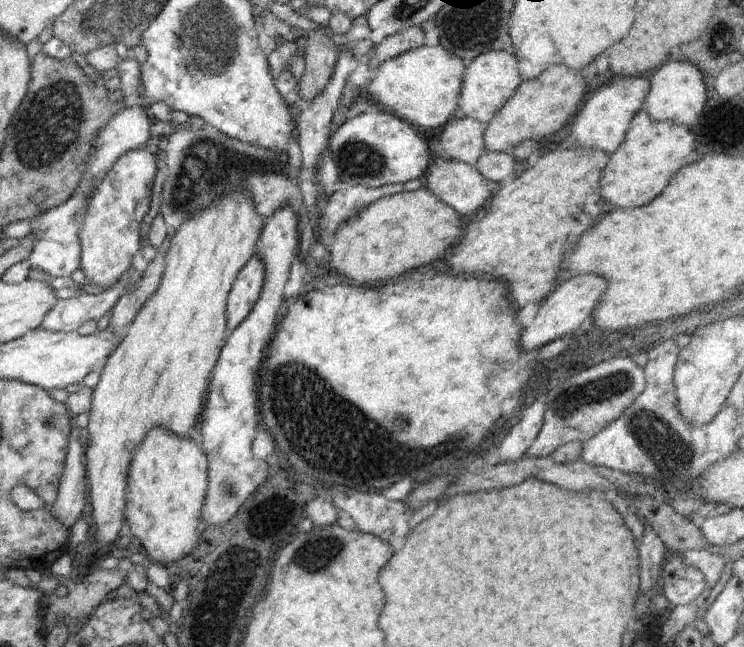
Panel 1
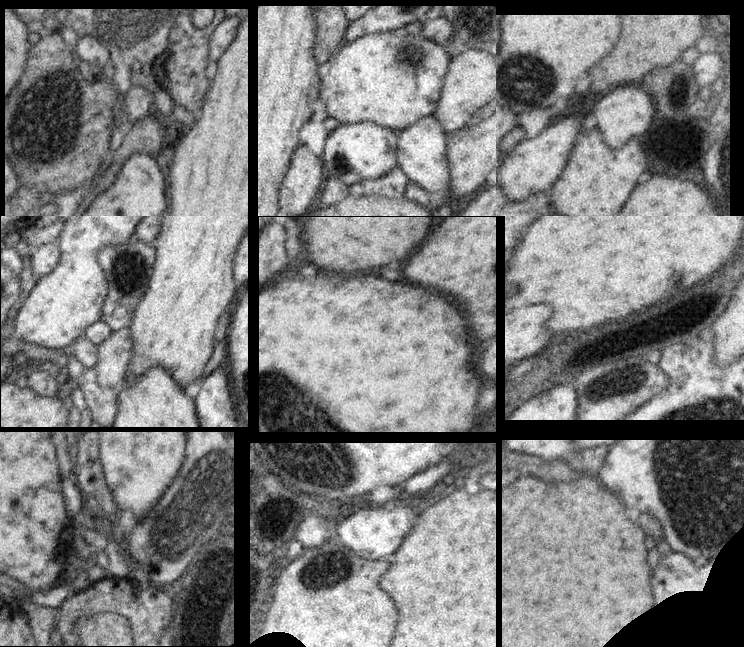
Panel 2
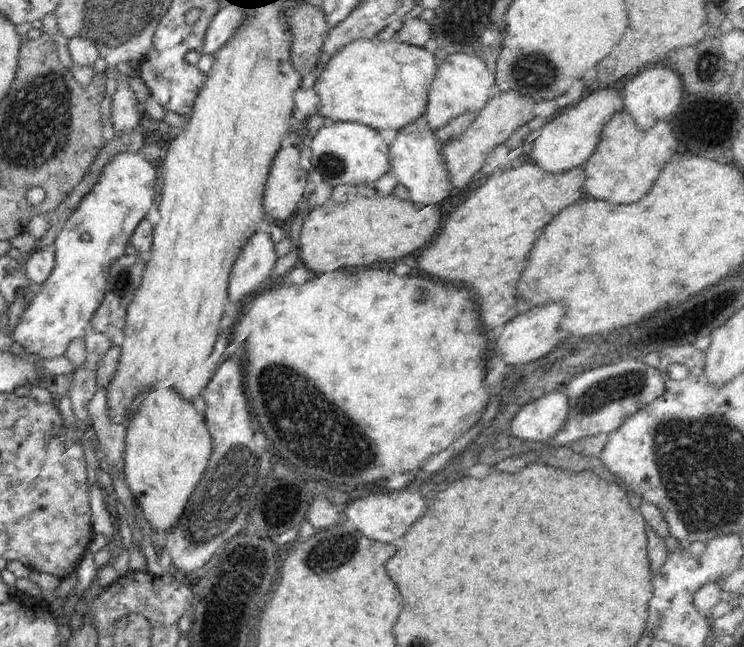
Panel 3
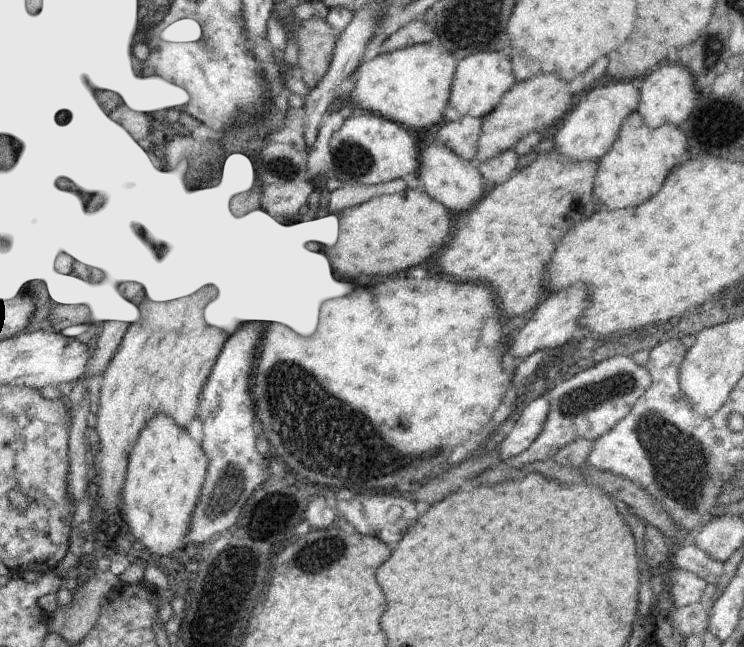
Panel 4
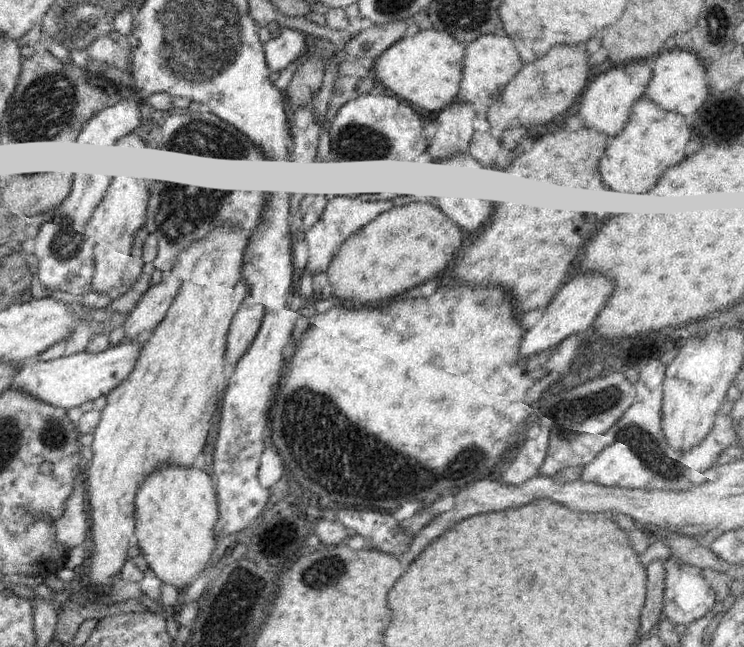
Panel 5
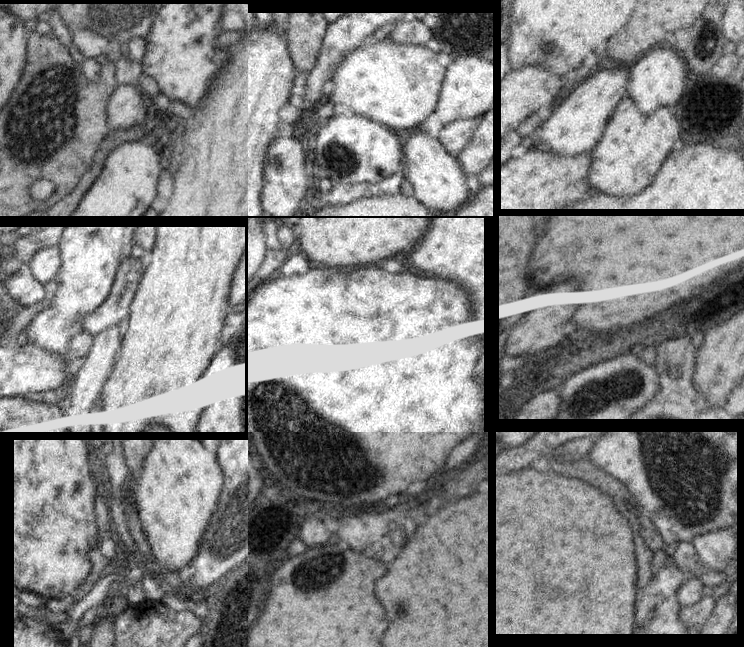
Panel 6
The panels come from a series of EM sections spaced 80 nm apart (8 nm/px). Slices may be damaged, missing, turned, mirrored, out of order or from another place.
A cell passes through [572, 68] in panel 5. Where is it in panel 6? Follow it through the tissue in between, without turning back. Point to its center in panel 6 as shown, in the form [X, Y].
[524, 92]

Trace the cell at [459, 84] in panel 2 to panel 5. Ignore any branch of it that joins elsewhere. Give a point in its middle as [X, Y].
[490, 62]

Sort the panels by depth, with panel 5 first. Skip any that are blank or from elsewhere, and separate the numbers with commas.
5, 1, 4, 6, 3, 2

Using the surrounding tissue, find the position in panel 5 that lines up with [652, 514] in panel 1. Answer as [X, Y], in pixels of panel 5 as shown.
[659, 534]

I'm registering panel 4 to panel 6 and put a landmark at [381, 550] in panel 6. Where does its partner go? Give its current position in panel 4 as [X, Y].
[385, 534]

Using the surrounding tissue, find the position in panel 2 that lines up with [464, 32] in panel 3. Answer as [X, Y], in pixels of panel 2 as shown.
[481, 32]

